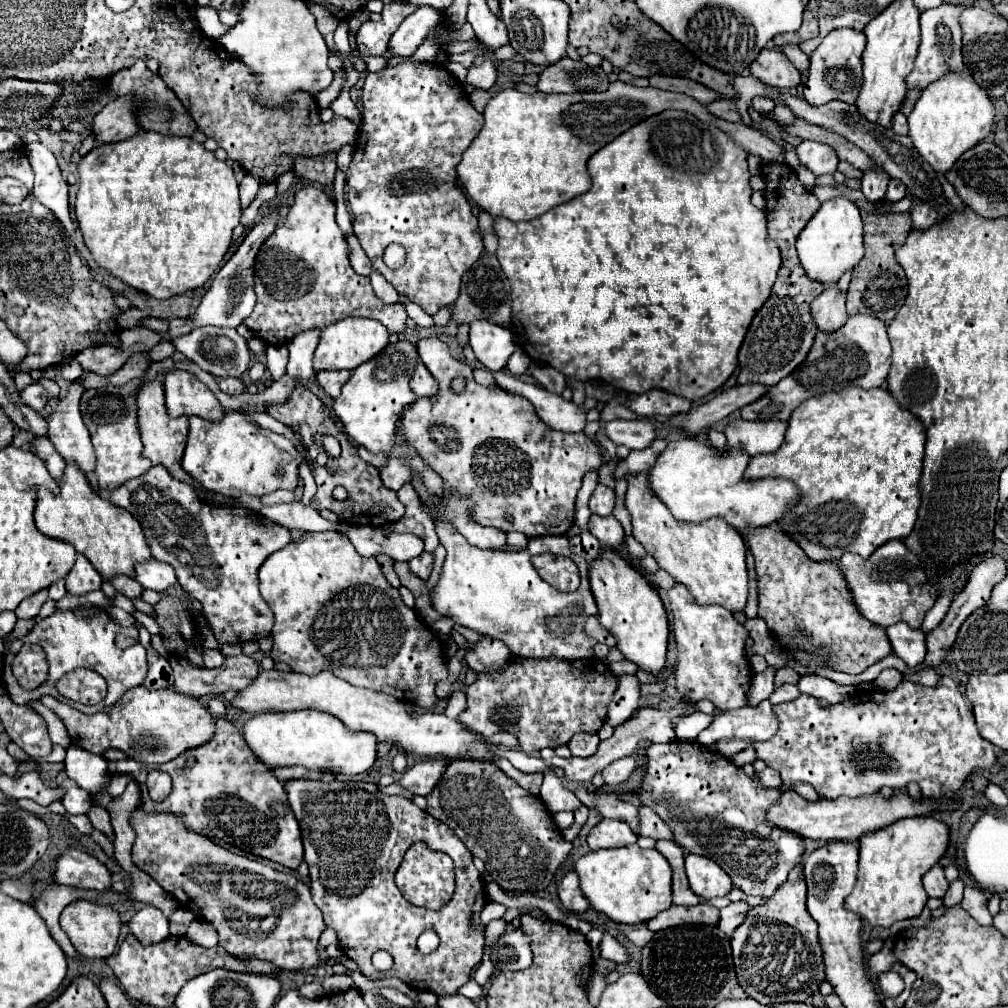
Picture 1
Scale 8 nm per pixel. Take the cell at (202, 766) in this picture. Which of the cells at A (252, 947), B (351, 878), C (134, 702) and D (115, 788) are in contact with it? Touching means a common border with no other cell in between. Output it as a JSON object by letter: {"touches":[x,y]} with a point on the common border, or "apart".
{"A":{"touches":[177,818]},"B":{"touches":[296,819]},"C":{"touches":[168,760]},"D":{"touches":[123,774]}}

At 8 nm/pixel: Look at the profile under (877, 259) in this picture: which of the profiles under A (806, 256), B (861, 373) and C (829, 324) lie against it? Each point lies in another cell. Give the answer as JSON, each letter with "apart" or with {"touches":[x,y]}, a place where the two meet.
{"A":{"touches":[862,241]},"B":{"touches":[870,315]},"C":{"touches":[845,305]}}

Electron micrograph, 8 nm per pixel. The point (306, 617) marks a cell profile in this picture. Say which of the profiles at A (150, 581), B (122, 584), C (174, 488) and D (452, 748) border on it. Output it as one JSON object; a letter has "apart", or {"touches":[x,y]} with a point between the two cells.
{"A":"apart","B":"apart","C":{"touches":[259,589]},"D":{"touches":[350,683]}}

